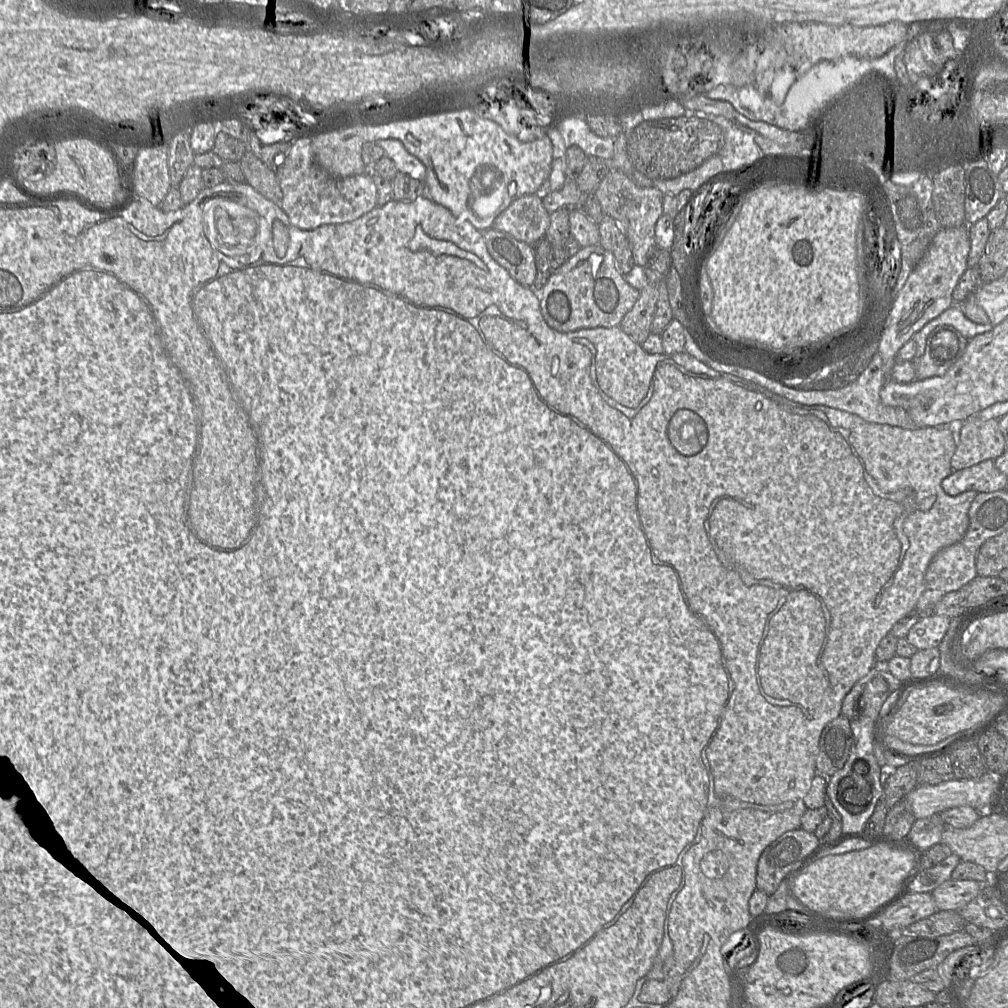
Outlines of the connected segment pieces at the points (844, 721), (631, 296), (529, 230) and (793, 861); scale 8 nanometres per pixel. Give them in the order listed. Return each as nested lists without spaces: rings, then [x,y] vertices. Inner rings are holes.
[[[840,715],[828,723],[820,736],[817,754],[817,773],[830,777],[843,768],[851,751],[850,720]]]
[[[600,244],[581,247],[560,268],[552,271],[539,291],[542,316],[558,332],[618,326],[639,296],[640,291],[627,283],[619,271],[614,255]]]
[[[536,193],[514,200],[496,217],[491,228],[531,245],[545,237],[549,224],[550,213],[543,205],[541,193]]]
[[[801,828],[785,832],[762,852],[757,864],[756,889],[764,891],[769,896],[772,895],[788,874],[793,870],[795,872],[799,870],[803,862],[820,847],[822,839],[819,840],[814,833]]]

